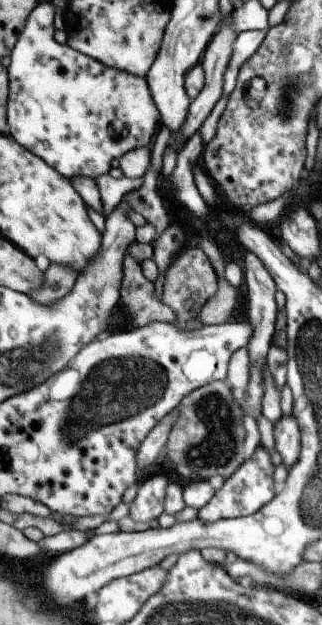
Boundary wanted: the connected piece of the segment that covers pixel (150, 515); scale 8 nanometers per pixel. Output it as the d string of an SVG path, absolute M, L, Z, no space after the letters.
M156 473L154 476L138 483L137 492L129 507L129 517L136 521L148 522L157 518L163 511L166 486L165 474Z

